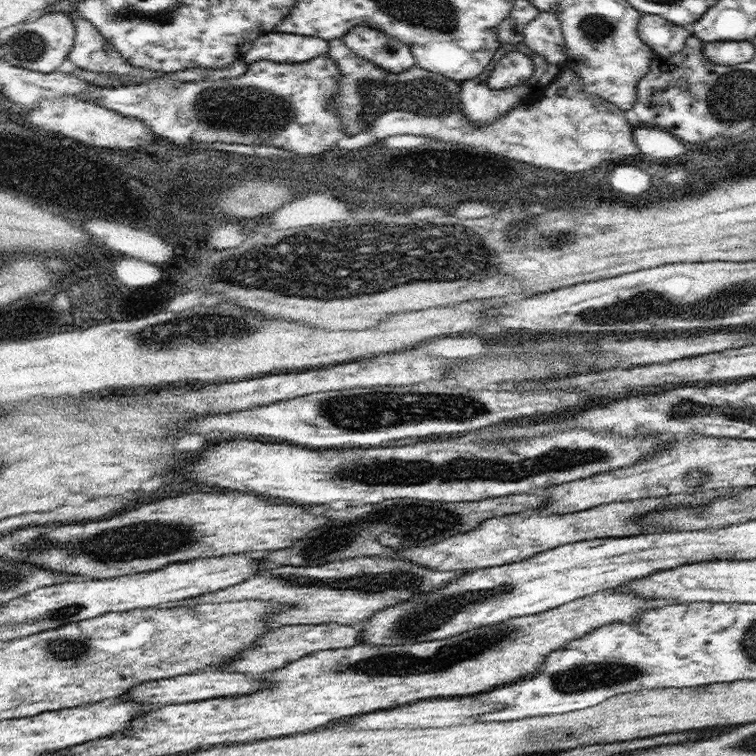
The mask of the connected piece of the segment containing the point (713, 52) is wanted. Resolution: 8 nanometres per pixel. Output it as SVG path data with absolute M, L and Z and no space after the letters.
M714 41L703 44L705 59L716 64L734 66L748 62L755 55L753 41Z

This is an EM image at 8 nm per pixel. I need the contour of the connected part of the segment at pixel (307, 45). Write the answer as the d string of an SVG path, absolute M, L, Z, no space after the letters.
M289 32L261 34L252 48L243 53L245 66L257 60L271 60L277 63L305 63L313 58L326 55L329 41L317 36L302 36Z

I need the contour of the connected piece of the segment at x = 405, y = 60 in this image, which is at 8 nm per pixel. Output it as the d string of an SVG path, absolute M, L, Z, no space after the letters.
M364 23L352 27L341 38L348 48L363 59L398 74L415 66L416 59L407 44L383 34L376 27Z

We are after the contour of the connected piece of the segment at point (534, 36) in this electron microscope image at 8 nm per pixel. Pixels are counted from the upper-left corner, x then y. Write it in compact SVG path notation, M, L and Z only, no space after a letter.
M542 11L522 30L523 41L532 53L543 56L548 63L560 65L567 59L567 48L561 21L554 11Z

